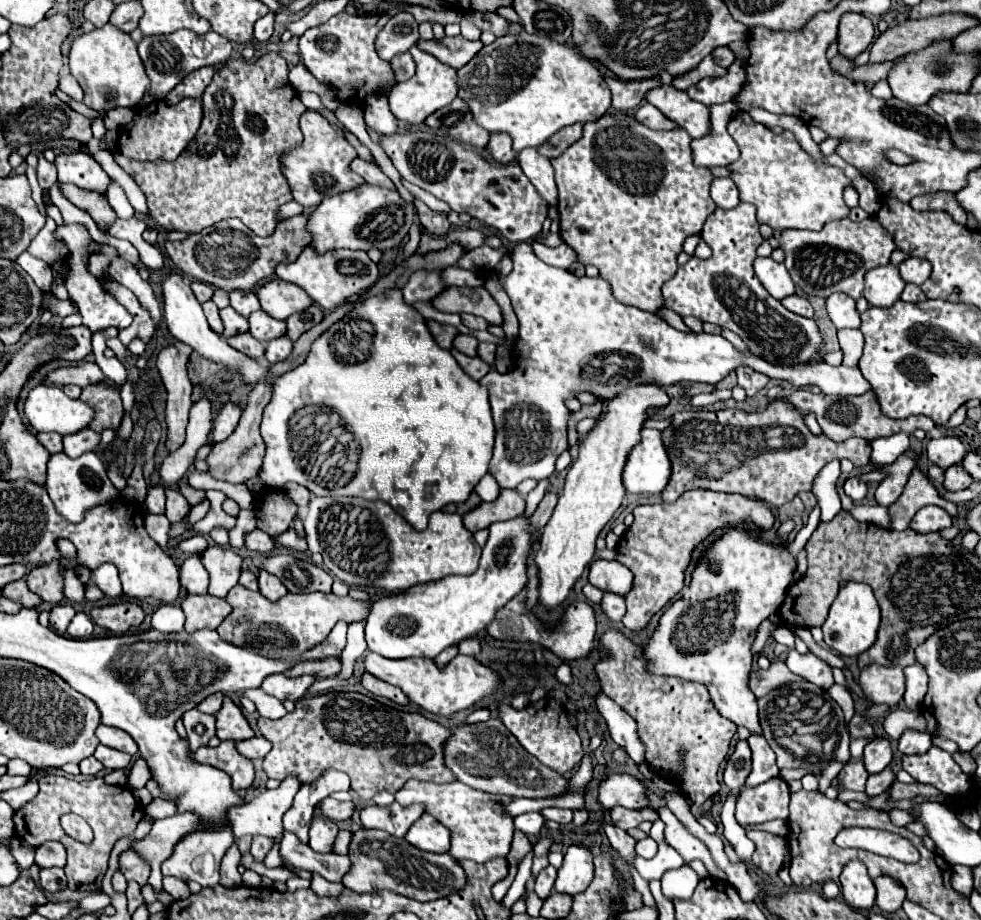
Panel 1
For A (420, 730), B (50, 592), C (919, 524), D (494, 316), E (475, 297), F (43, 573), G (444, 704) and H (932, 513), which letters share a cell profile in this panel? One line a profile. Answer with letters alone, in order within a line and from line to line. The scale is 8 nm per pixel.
A
B F
C H
D E
G

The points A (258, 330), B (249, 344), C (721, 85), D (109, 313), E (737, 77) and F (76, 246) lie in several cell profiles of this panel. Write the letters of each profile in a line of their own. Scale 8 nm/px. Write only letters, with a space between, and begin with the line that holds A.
A
B
C E
D F

